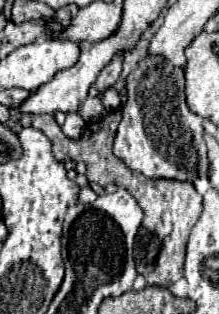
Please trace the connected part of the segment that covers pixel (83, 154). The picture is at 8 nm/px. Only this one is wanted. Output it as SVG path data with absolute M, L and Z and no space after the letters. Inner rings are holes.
M120 111L108 113L102 121L96 125L88 125L84 135L78 141L72 141L64 137L61 127L50 115L24 115L20 119L22 127L34 127L40 129L50 141L52 141L52 153L58 161L82 161L86 163L86 177L92 183L98 183L106 187L108 183L114 183L118 187L124 187L130 195L138 201L138 205L144 211L144 219L140 225L140 231L136 235L134 245L134 261L140 275L148 275L148 285L158 287L170 287L182 277L182 265L184 265L184 251L186 241L190 235L190 229L198 221L202 213L202 197L196 193L194 185L188 181L170 181L170 179L148 179L141 173L132 171L112 153L112 141L116 135L116 127L120 123Z

